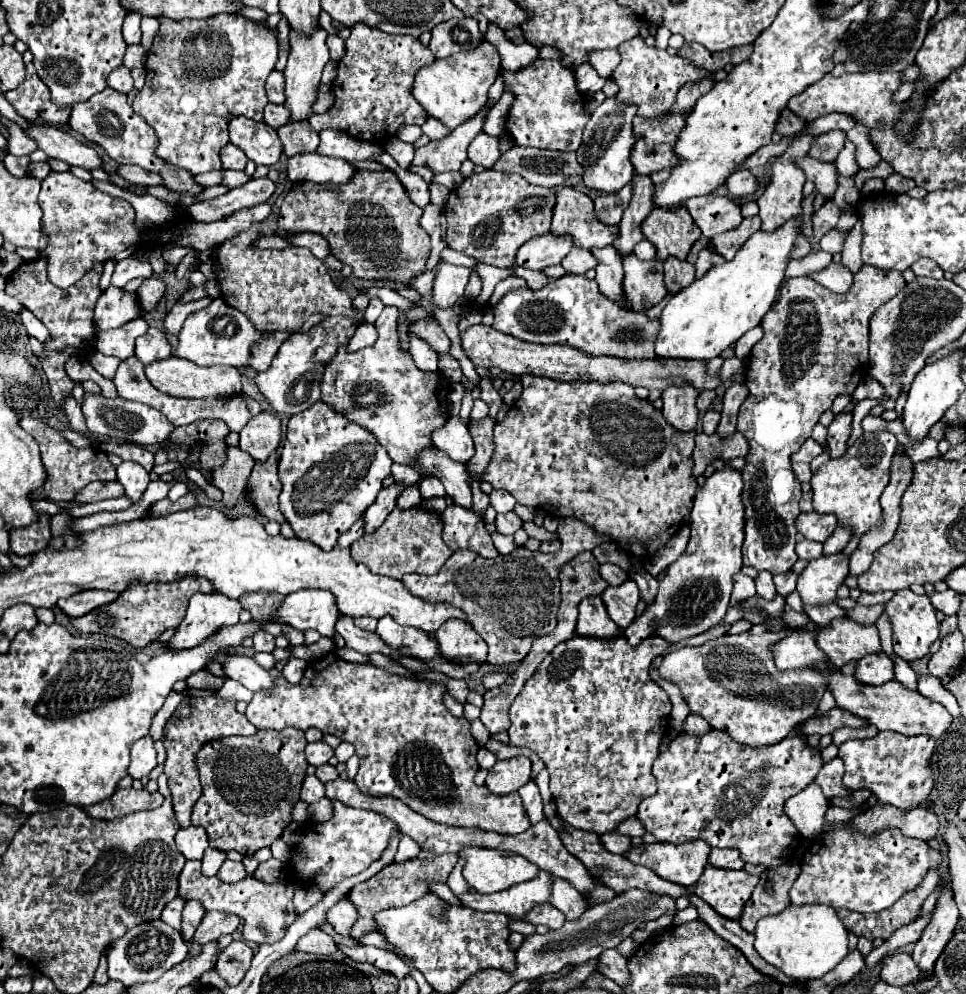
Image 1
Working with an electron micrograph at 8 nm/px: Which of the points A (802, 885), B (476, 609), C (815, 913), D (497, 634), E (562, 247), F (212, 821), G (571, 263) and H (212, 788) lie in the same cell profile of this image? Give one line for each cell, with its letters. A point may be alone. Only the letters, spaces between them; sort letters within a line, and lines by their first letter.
A
B D
C
E
F H
G

